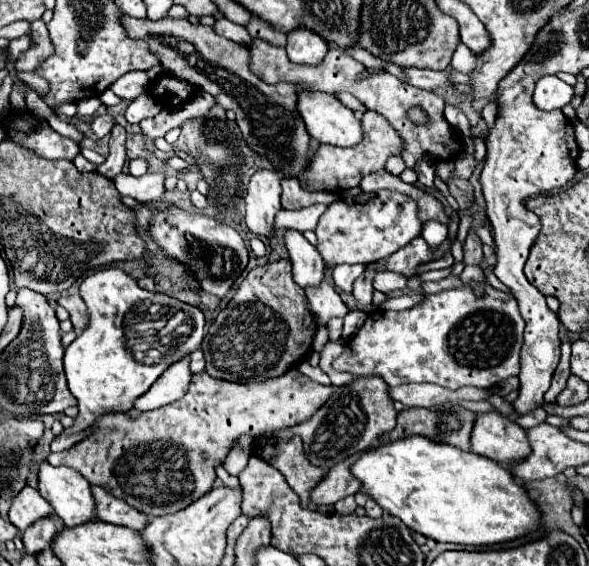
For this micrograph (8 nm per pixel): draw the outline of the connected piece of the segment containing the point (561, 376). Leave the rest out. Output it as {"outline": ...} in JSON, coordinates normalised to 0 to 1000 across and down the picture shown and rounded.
{"outline":[[[956,606],[952,610],[952,638],[939,659],[939,673],[935,673],[935,684],[932,691],[925,694],[925,708],[929,712],[942,712],[946,698],[959,687],[963,680],[963,670],[966,670],[966,627],[969,627],[969,610],[966,606]]]}

